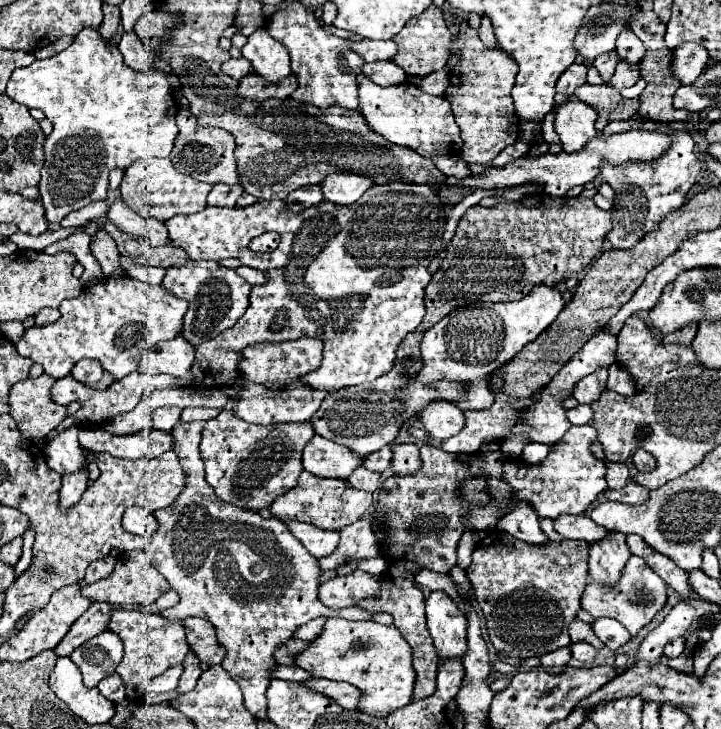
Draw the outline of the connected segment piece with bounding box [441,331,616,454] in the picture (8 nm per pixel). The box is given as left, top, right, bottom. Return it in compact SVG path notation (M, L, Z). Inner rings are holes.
M600 331L560 369L560 373L552 379L552 383L548 387L544 387L544 391L538 391L528 399L514 399L502 391L492 391L494 405L484 411L466 411L464 413L466 427L458 435L444 440L441 448L449 453L473 454L480 449L480 443L484 443L486 439L494 437L494 439L502 441L502 439L510 437L512 433L528 433L528 435L532 435L530 437L532 441L546 443L546 445L558 443L562 439L562 435L572 427L568 423L566 409L560 405L560 401L572 395L572 387L580 379L584 379L584 375L590 375L600 367L610 367L614 363L614 353L616 353L616 337Z

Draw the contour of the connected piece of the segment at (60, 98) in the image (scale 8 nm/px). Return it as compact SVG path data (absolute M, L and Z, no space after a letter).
M91 28L80 31L68 49L48 59L35 59L28 67L15 69L6 93L16 103L44 111L54 125L54 131L44 141L44 169L38 185L48 223L60 223L68 213L86 207L92 201L105 200L108 173L112 169L126 169L138 159L168 157L178 135L174 117L179 109L168 77L152 69L136 71L128 67L122 61L118 47L108 45L100 33Z

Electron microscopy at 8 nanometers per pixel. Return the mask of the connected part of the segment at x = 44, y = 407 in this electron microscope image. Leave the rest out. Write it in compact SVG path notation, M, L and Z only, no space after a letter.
M40 375L38 379L30 377L16 383L10 391L9 413L26 439L46 437L66 417L66 407L50 401L50 389L52 377Z

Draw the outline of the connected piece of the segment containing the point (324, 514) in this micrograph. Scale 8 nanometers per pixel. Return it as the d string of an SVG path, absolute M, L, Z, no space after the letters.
M302 471L298 477L298 487L290 489L288 493L280 495L272 505L270 511L278 519L298 519L310 525L316 525L320 529L334 529L340 531L342 527L358 521L364 517L364 513L372 505L372 493L364 493L354 489L348 481L336 481L336 479L322 479L316 475L310 475L308 471Z

